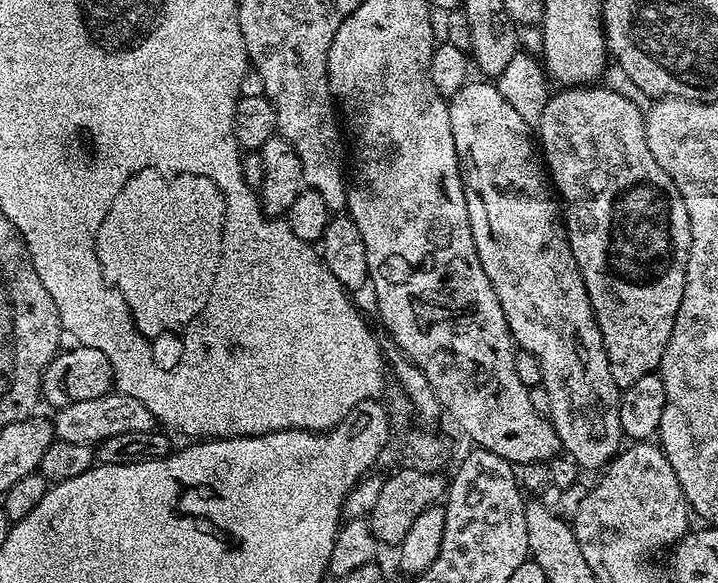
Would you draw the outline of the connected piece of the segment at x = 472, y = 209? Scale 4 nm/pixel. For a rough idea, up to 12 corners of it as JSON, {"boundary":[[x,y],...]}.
{"boundary":[[495,83],[448,100],[513,341],[582,470],[622,390],[533,129]]}

